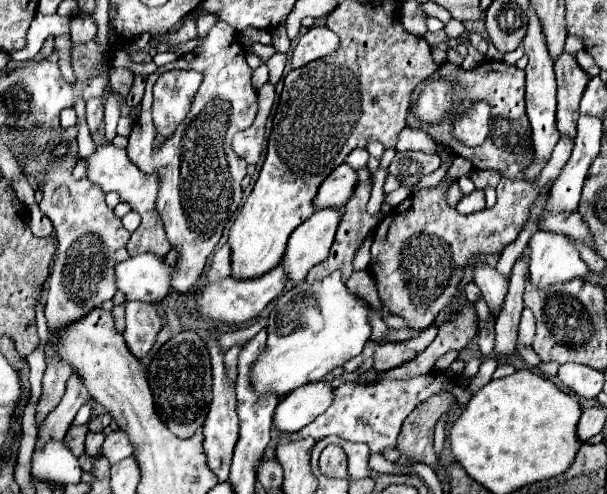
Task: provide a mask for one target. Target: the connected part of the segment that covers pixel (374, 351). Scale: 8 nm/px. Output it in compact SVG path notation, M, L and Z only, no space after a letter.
M429 326L427 330L423 330L419 336L415 338L409 338L405 342L387 342L387 344L377 344L373 340L369 340L363 348L363 352L359 356L355 356L353 360L345 362L343 364L343 370L345 372L353 372L363 360L367 360L369 356L373 358L374 369L379 372L386 372L413 358L417 358L435 338L437 334L437 328L435 326Z

